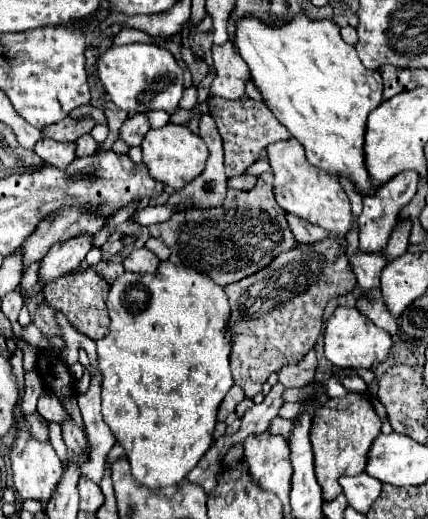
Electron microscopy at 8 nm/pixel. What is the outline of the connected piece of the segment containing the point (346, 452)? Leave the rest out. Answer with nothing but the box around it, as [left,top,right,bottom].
[311,393,381,501]

